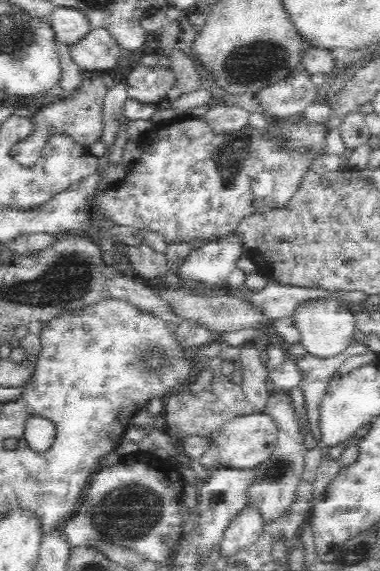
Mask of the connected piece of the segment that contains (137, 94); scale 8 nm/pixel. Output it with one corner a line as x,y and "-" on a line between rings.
138,65
134,67
128,78
128,99
136,100
144,104
155,104
165,99
174,86
176,77
169,66
157,65
146,67

